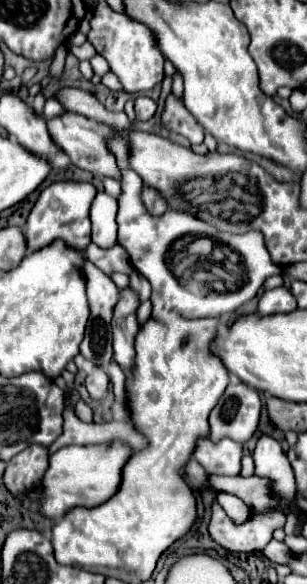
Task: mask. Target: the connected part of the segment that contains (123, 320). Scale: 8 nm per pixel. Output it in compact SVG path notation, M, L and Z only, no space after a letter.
M126 288L120 290L120 298L114 310L112 318L112 344L114 344L114 360L124 372L134 370L134 338L140 330L136 322L136 308L138 308L138 296Z

